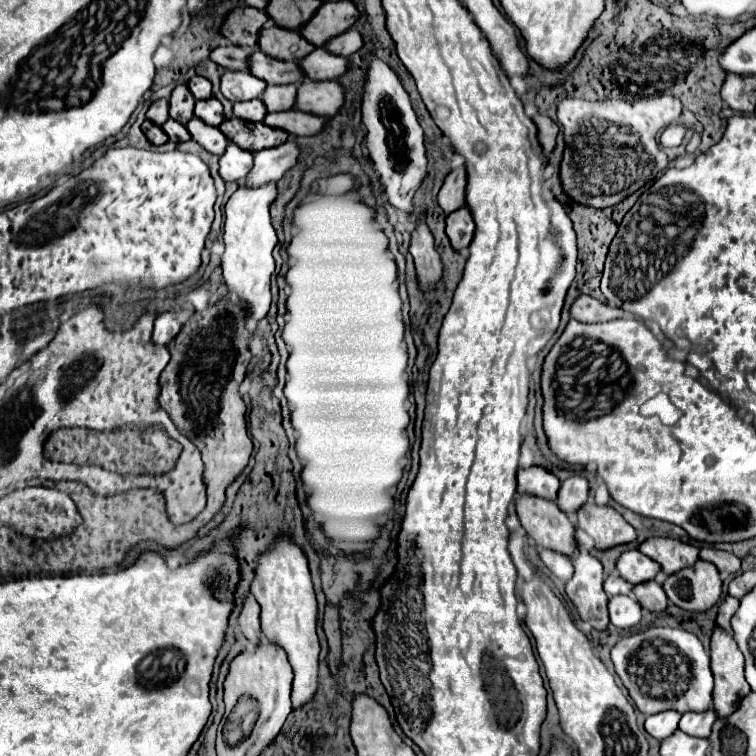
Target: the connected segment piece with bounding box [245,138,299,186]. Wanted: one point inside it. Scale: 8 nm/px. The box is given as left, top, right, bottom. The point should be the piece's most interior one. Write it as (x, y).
(270, 164)

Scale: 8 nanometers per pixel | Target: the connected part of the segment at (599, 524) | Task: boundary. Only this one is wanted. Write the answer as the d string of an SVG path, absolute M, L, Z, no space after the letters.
M591 502L583 504L583 508L577 510L577 528L585 530L595 540L597 550L609 550L637 540L633 526L611 506L597 506Z

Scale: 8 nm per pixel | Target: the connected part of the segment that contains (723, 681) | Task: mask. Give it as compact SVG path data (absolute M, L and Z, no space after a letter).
M715 628L711 636L711 670L715 676L713 706L717 718L731 716L741 696L747 696L751 688L743 676L743 654L733 636L721 628Z

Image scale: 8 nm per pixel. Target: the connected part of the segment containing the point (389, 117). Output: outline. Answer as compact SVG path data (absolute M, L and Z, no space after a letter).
M369 58L367 84L363 96L363 124L367 128L369 156L385 186L385 196L391 206L406 212L413 219L413 194L427 176L427 154L423 144L423 128L411 108L409 94L401 86L397 74L379 58Z

